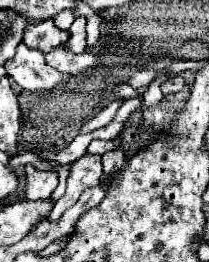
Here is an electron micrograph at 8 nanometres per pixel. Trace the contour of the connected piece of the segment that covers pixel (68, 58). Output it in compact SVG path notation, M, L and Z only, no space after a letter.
M55 47L53 51L47 53L47 65L55 67L57 71L63 73L83 73L87 69L95 69L99 67L99 57L93 53L81 53L81 55L73 55L71 51L63 49L63 47Z

